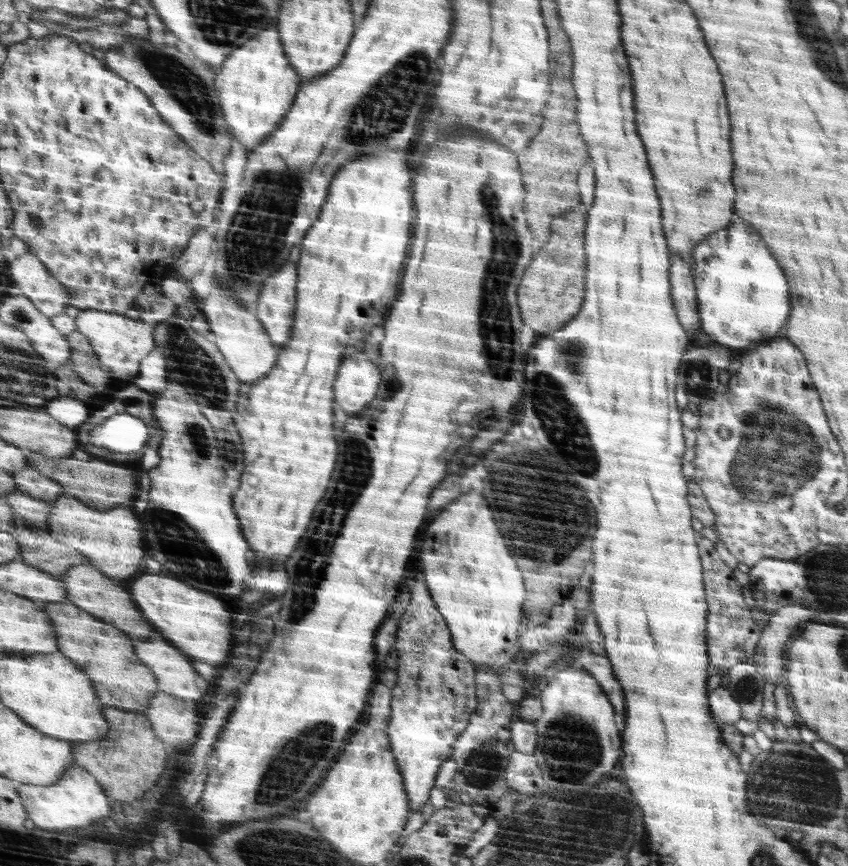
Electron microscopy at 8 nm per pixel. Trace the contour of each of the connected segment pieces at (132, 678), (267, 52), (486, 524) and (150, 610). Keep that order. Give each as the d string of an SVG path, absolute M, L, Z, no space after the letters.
M70 599L64 601L64 603L44 603L58 629L61 652L89 673L94 679L94 687L100 700L106 705L127 711L148 710L152 698L161 688L154 669L138 657L137 640L114 624L79 608Z
M276 23L272 24L272 28L265 28L265 30L262 36L254 36L250 39L250 44L243 44L242 48L238 47L238 50L233 52L230 60L226 60L223 68L217 72L216 79L217 90L221 95L221 106L226 114L226 123L230 133L236 136L238 144L246 146L248 150L254 150L256 146L260 146L262 142L269 139L270 134L284 122L288 110L293 107L294 96L298 94L298 86L300 86L296 72L288 64L289 58L286 57L285 49L282 48L282 40Z
M470 490L458 496L436 516L436 520L428 524L422 540L422 568L426 574L426 584L430 584L430 592L434 592L434 604L445 618L449 631L454 632L452 639L455 649L469 660L469 664L474 664L474 668L488 667L500 674L502 667L512 662L512 658L516 658L516 652L520 652L516 640L519 638L522 602L527 598L524 598L526 590L522 584L522 574L516 562L512 560L510 552L506 550L502 534L498 532L496 522L492 518L492 510L488 508L488 502L480 492Z
M150 572L127 585L146 618L150 616L150 620L162 628L164 636L194 656L194 660L210 662L220 668L232 658L232 622L236 620L220 598L176 580L174 576Z

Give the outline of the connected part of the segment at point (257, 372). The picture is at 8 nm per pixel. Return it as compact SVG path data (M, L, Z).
M218 280L214 282L212 296L206 300L206 314L210 318L214 338L226 358L232 362L234 372L238 374L240 382L257 382L258 378L268 375L272 367L277 366L279 348L270 340L270 334L266 332L265 325L258 319L252 309L242 306L238 301L238 295L228 292Z

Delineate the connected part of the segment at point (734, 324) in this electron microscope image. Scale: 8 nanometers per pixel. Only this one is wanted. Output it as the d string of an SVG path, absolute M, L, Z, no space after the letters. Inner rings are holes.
M736 220L732 226L727 227L724 231L719 231L714 234L714 236L710 236L710 238L705 239L701 244L698 244L698 247L694 248L692 252L691 265L694 284L696 284L697 289L698 316L701 317L701 327L714 342L718 342L720 345L730 350L736 350L736 348L746 348L748 350L748 346L756 346L758 342L766 342L776 338L776 330L786 324L790 312L788 282L786 282L786 276L784 276L782 268L778 266L776 258L770 254L770 249L766 246L766 242L764 242L760 234L750 226L750 222L746 222L746 220Z

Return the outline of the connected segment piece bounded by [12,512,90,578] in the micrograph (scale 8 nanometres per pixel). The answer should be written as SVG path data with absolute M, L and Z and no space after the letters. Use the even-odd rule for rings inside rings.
M16 512L14 521L18 527L12 533L22 543L20 560L50 572L58 578L64 578L66 572L74 566L90 565L90 557L56 539L49 524L34 524L32 526L18 512Z

